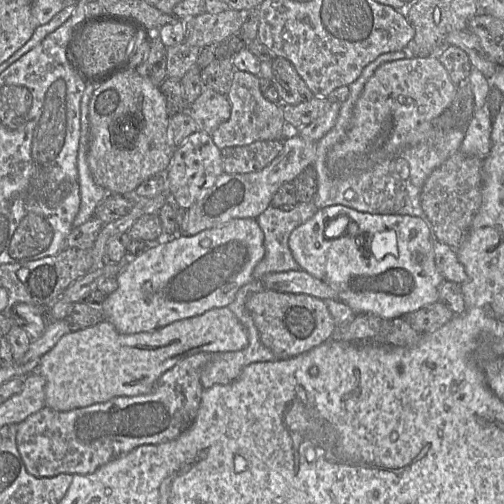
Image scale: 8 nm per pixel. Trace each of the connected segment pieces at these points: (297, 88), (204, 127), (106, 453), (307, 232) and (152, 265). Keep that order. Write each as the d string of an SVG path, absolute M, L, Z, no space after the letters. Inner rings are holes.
M283 57L272 61L273 83L280 96L280 103L297 105L310 101L314 94L296 71L294 65Z
M206 88L196 101L188 106L188 113L194 119L198 130L212 135L231 115L231 103L227 95Z
M199 352L182 359L161 375L148 394L118 396L106 402L64 412L44 406L18 424L16 444L26 470L35 477L53 477L61 473L91 474L100 466L139 446L156 445L177 438L197 415L203 392L200 374L210 357L211 353Z
M331 205L295 228L288 245L300 269L334 289L355 315L405 318L437 302L438 287L445 280L435 263L432 230L423 217L371 214ZM338 217L348 218L343 234L326 238L325 228Z
M236 218L195 235L163 237L136 255L117 275L118 288L101 303L105 320L121 334L147 332L174 321L201 315L212 308L227 307L240 287L251 282L255 266L265 254L264 234L256 219Z

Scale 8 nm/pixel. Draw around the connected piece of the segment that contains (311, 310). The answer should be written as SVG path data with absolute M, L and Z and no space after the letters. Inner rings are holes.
M263 290L248 296L245 303L261 343L272 351L276 360L295 357L332 337L336 324L324 300L308 295Z

